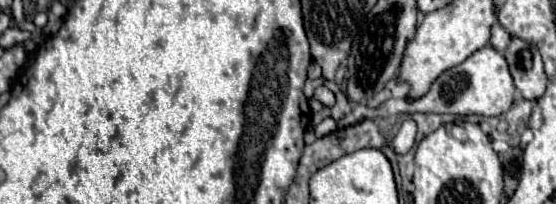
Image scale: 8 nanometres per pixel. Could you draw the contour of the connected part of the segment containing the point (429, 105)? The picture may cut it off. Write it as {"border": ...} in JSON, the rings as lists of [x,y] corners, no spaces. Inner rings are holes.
{"border":[[[486,45],[472,53],[464,63],[444,71],[428,89],[426,95],[418,99],[388,99],[380,107],[368,107],[368,105],[354,105],[352,111],[338,121],[338,129],[352,127],[364,119],[378,119],[378,117],[388,117],[392,113],[452,113],[452,115],[502,115],[510,109],[514,97],[514,81],[508,69],[506,57],[496,51],[492,45]]]}

